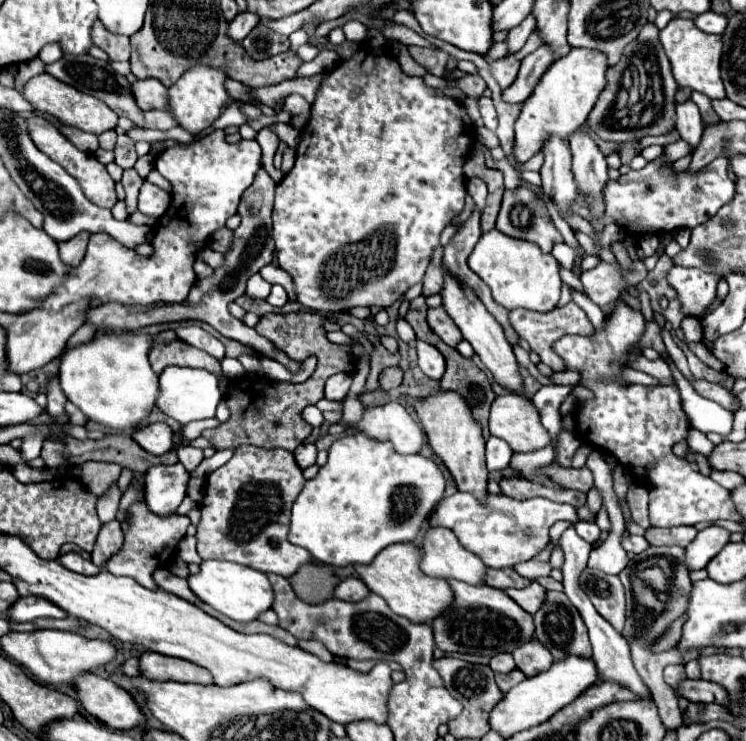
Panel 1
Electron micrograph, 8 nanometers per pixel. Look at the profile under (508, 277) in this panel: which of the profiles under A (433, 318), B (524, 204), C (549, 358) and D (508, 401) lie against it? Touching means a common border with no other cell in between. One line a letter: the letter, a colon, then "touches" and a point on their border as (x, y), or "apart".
A: apart
B: touches (523, 239)
C: touches (532, 309)
D: apart

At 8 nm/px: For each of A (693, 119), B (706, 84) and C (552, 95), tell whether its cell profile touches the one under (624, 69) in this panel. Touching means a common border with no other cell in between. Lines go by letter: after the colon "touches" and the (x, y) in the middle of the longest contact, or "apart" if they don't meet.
A: touches (675, 115)
B: touches (668, 59)
C: touches (599, 96)

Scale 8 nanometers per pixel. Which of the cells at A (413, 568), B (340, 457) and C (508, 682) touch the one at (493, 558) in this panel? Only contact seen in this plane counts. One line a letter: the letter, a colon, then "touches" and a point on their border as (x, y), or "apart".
A: apart
B: touches (433, 511)
C: apart

